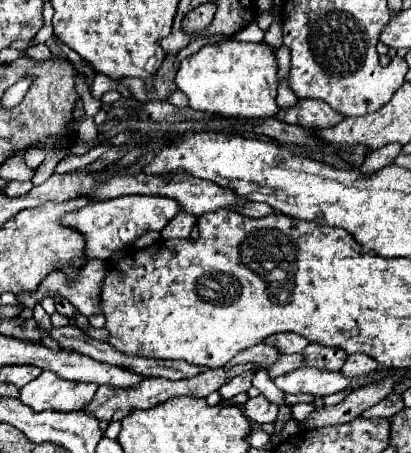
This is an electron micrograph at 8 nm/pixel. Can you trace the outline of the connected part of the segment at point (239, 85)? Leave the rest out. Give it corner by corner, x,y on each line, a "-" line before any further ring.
227,39
217,45
205,45
197,53
179,63
175,83
189,97
189,107
197,111
211,111
229,117
273,117
279,113
279,107
275,103
277,61
273,49
267,43
241,43

